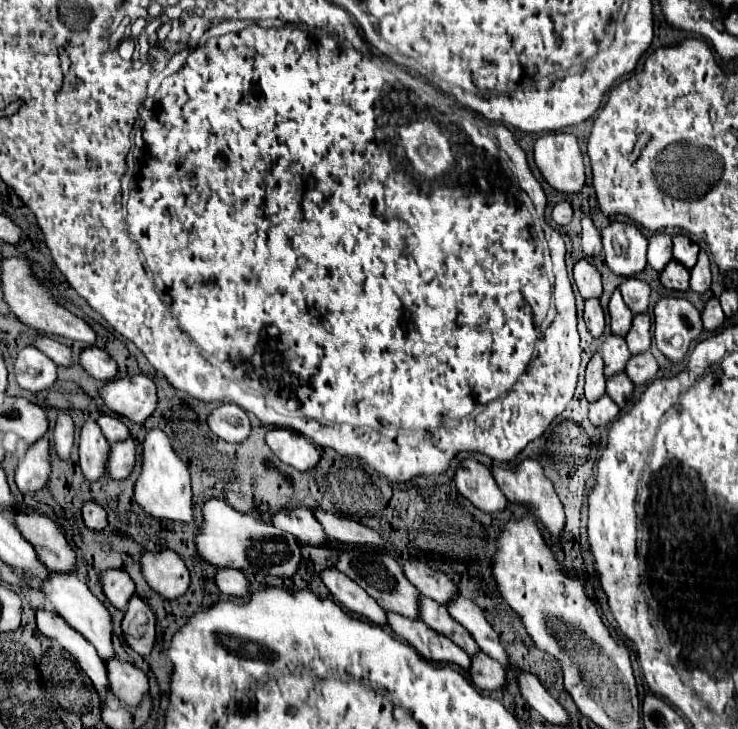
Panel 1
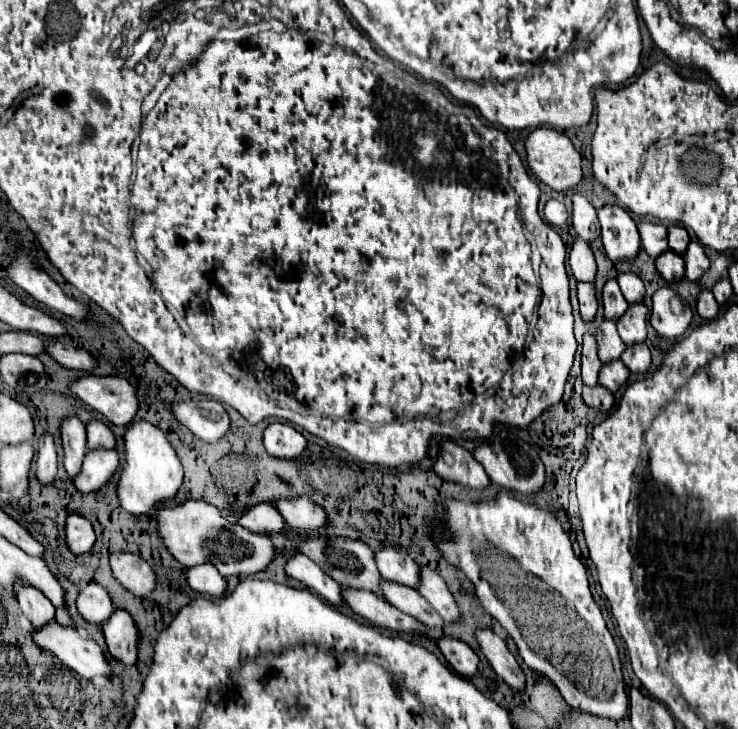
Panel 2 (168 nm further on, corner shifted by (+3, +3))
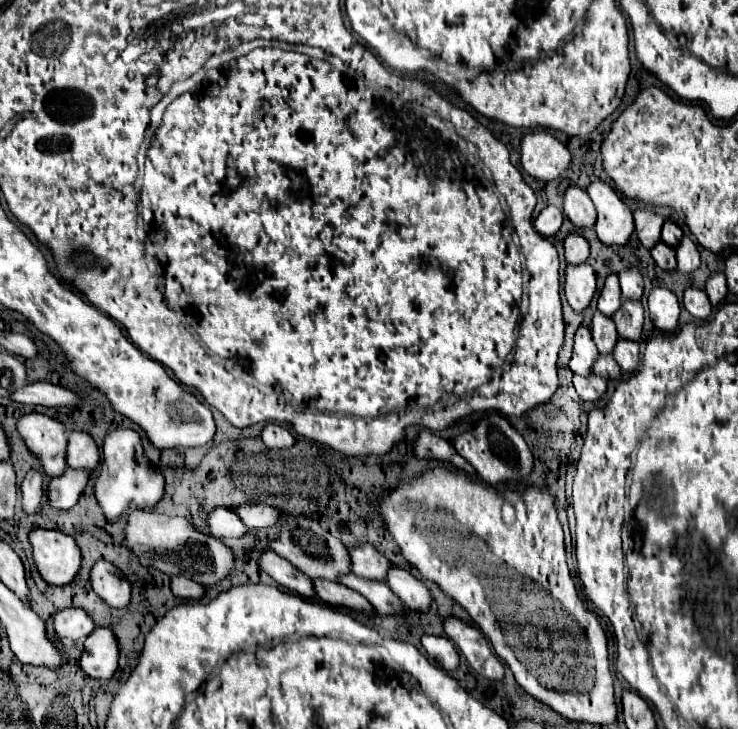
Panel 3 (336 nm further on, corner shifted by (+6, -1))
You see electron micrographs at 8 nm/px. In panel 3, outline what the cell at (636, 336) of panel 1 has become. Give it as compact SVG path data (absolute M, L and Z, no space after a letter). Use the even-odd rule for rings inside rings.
M624 301L622 307L612 315L612 321L616 323L618 335L622 339L640 341L642 323L644 323L644 309L640 301Z

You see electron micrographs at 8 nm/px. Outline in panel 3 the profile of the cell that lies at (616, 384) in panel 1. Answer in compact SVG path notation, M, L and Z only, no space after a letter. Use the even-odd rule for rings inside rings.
M600 355L592 367L592 371L604 379L612 379L612 381L618 381L622 377L622 371L620 371L620 365L614 361L612 355Z

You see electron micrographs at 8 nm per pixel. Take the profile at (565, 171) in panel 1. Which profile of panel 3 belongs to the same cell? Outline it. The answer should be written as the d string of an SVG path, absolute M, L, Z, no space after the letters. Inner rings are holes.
M530 131L522 139L522 167L540 181L556 181L570 167L570 151L548 131Z

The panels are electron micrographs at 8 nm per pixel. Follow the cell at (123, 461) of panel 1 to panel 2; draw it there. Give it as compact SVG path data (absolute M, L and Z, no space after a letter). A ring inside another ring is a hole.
M89 451L81 465L81 471L71 479L79 493L93 493L99 491L107 479L119 467L117 451Z

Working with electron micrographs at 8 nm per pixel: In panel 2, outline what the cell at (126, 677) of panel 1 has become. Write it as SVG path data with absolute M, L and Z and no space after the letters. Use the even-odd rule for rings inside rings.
M49 623L41 631L33 631L33 641L39 649L55 655L63 665L85 679L109 677L111 669L101 647L89 637L85 629L63 627Z

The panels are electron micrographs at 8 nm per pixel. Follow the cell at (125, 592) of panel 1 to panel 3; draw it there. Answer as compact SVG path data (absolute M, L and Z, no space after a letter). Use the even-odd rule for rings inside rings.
M68 607L56 615L54 627L60 639L68 637L68 639L80 641L92 633L94 623L92 619L88 619L88 615L84 615L84 611L80 611L80 607Z

